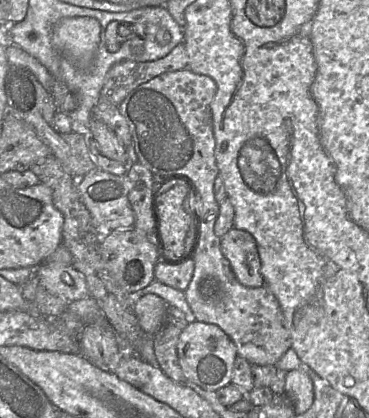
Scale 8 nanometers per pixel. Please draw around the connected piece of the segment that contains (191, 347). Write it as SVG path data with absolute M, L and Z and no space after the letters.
M197 320L188 323L179 336L177 355L184 375L202 389L216 392L232 383L237 348L219 326Z

